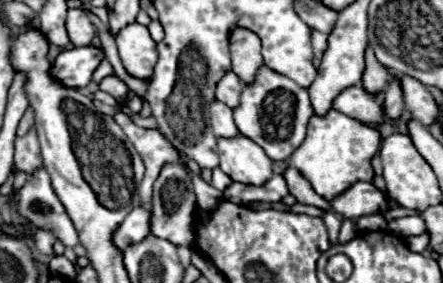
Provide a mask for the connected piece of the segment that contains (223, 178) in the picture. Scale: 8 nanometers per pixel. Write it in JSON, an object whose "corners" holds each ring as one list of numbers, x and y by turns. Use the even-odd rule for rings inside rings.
{"corners":[[214,168,214,170,212,170,212,186,214,186,216,190,224,192,230,184,232,184,232,180,230,180,228,174,224,174,220,168]]}

